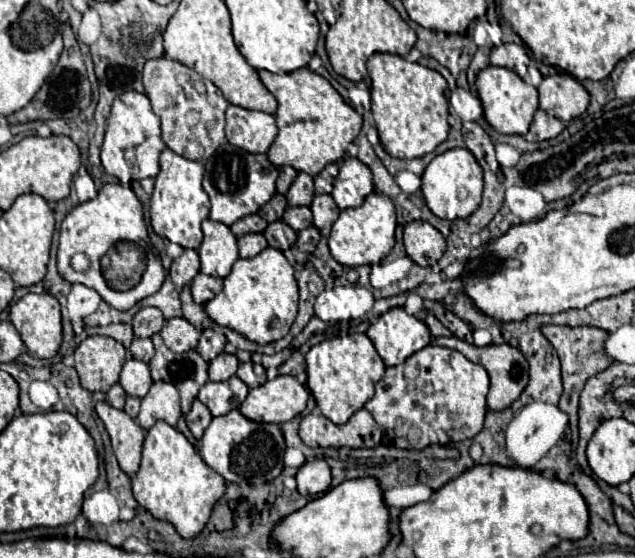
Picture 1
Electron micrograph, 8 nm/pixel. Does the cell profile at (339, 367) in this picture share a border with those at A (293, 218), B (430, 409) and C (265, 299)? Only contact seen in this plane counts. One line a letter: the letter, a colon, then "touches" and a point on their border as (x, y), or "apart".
A: apart
B: touches (374, 387)
C: apart

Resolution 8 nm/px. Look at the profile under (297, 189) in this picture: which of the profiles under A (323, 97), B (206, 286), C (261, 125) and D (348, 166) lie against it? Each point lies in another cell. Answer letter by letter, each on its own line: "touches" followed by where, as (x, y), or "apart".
A: touches (307, 173)
B: apart
C: apart
D: apart

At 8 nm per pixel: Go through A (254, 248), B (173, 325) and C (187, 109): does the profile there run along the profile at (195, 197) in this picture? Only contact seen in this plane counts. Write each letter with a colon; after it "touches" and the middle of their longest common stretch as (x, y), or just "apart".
A: apart
B: apart
C: touches (184, 156)

